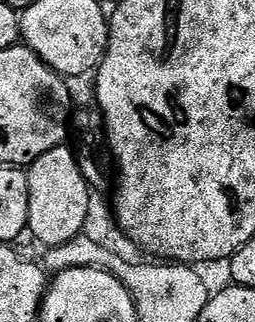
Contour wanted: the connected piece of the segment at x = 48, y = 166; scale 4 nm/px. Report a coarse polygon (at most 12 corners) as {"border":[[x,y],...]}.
{"border":[[60,144],[28,166],[28,226],[42,247],[79,236],[91,188]]}

